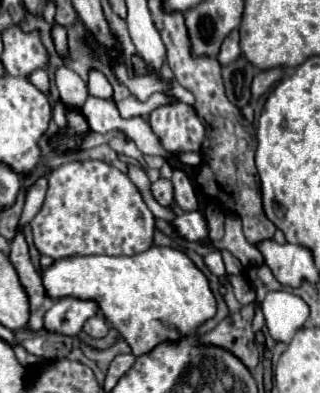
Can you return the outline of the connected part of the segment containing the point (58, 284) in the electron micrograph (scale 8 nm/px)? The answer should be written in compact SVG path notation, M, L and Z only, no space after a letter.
M149 247L133 257L73 255L41 269L41 281L49 299L75 297L99 305L105 321L129 343L133 355L149 353L155 345L193 333L217 311L207 277L193 261L173 247Z

